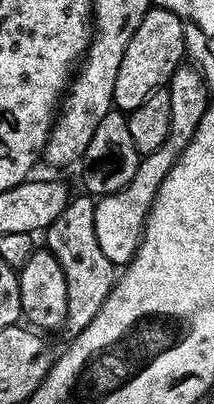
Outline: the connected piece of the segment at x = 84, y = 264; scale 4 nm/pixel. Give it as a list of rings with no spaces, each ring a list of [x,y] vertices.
[[[89,194],[75,195],[64,206],[60,218],[52,222],[44,230],[45,247],[60,262],[64,270],[64,278],[68,282],[68,310],[66,311],[65,327],[71,333],[84,330],[100,314],[100,306],[104,306],[104,298],[114,289],[116,266],[108,262],[104,250],[100,250],[100,242],[96,242],[96,203],[95,197]]]

